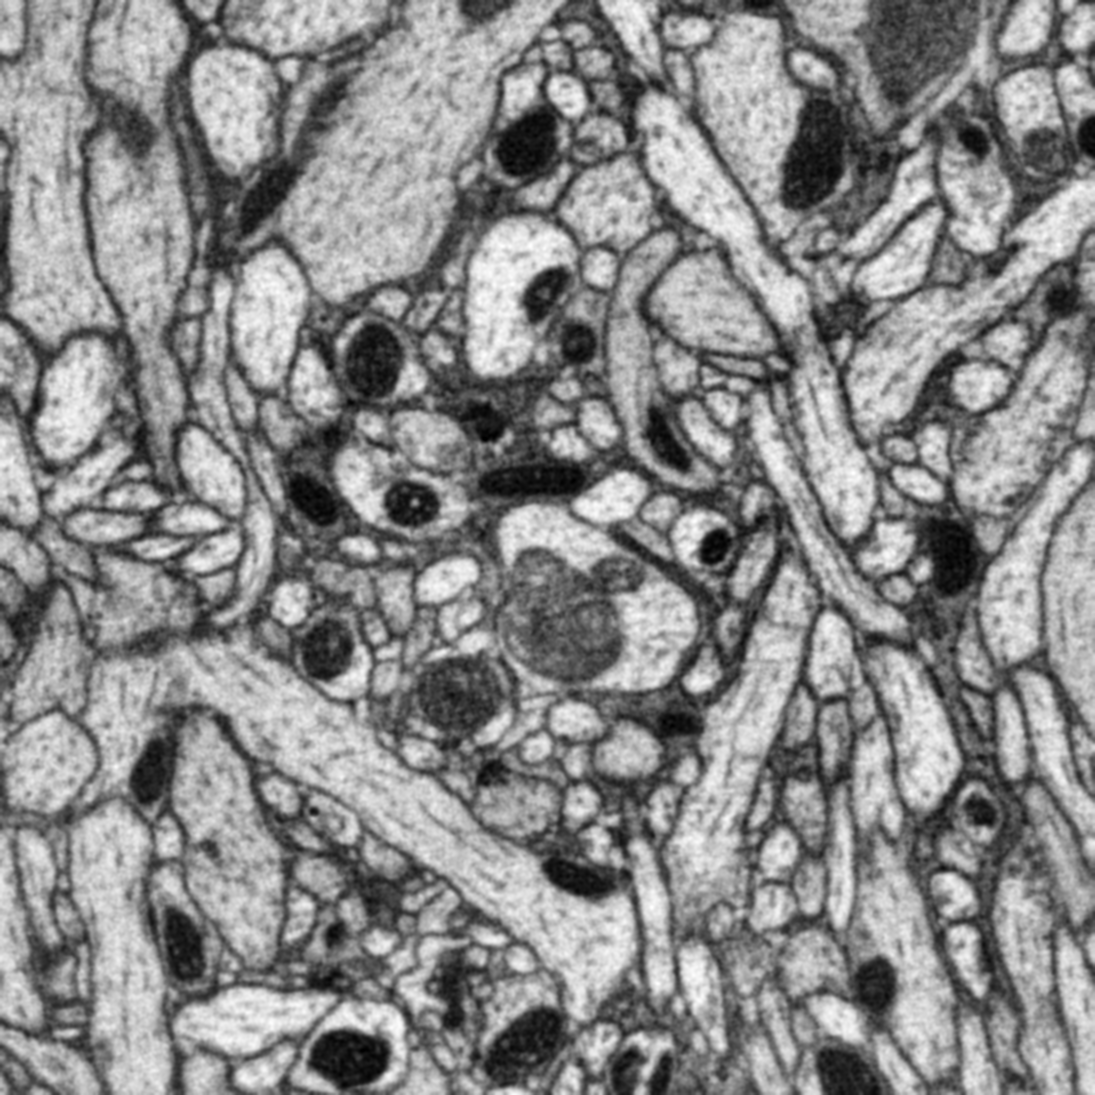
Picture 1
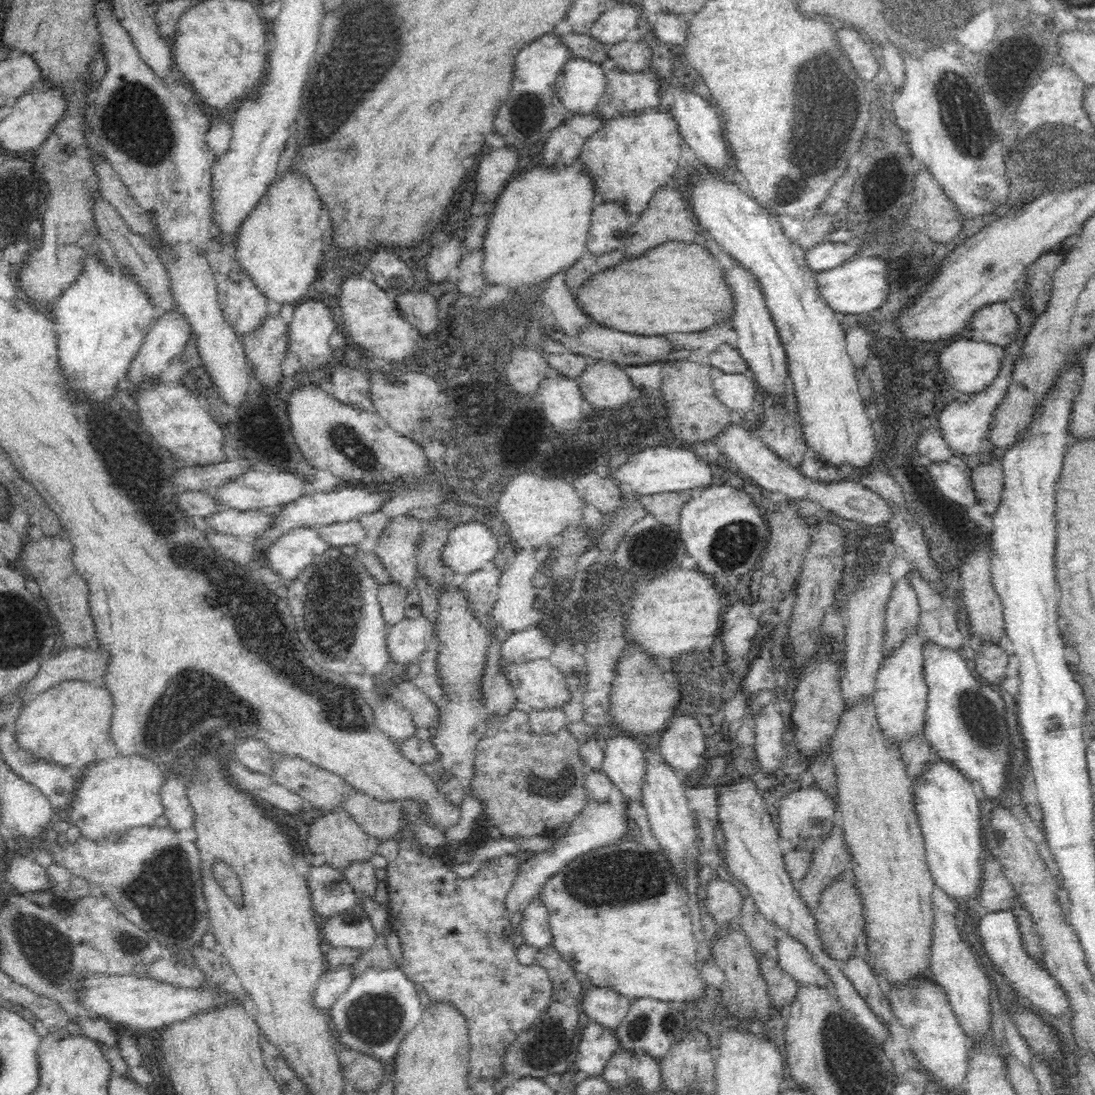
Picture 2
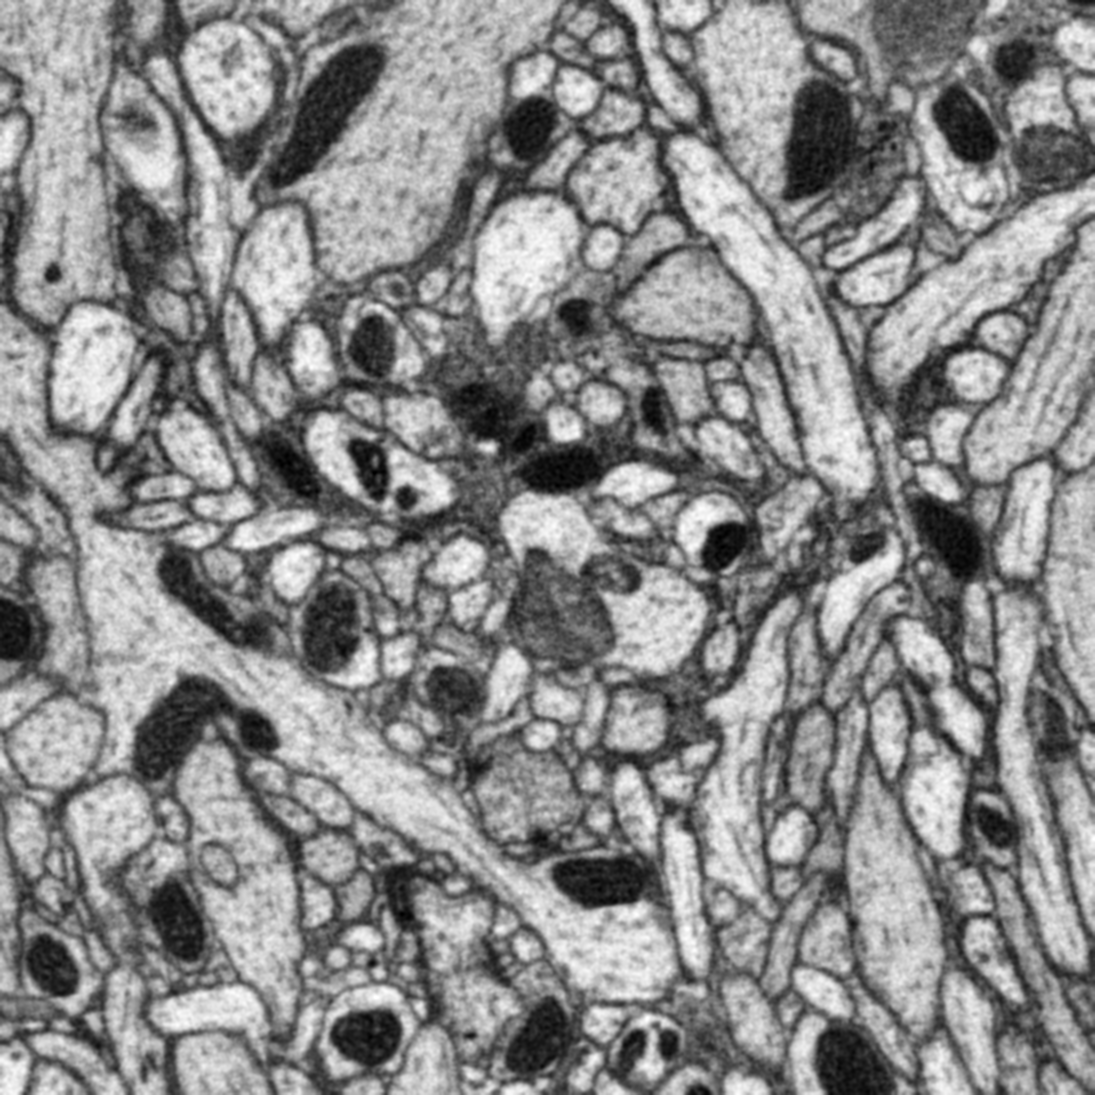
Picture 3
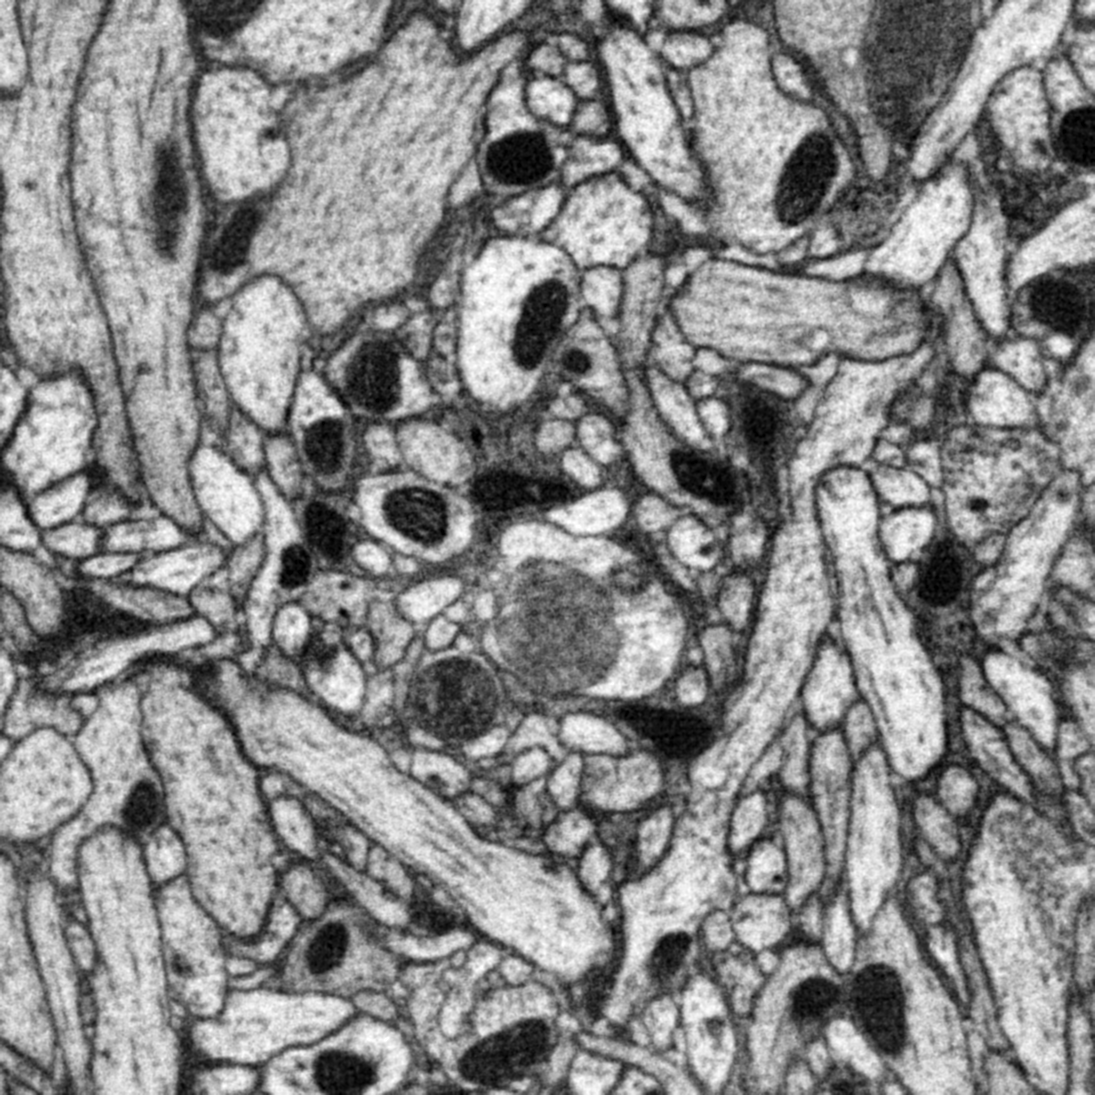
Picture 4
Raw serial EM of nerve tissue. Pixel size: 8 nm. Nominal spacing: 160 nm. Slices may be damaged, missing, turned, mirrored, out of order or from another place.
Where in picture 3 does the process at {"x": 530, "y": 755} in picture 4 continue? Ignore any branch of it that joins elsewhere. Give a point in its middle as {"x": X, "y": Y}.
{"x": 539, "y": 735}

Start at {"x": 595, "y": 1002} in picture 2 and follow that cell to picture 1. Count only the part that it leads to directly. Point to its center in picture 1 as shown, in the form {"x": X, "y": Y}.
{"x": 594, "y": 1044}

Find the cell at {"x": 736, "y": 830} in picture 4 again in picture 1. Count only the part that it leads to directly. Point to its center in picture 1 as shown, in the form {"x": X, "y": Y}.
{"x": 766, "y": 803}

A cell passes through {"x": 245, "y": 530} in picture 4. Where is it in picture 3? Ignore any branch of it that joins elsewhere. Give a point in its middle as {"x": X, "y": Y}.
{"x": 194, "y": 447}

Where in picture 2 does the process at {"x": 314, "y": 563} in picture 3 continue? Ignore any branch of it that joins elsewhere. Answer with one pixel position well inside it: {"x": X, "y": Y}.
{"x": 291, "y": 552}

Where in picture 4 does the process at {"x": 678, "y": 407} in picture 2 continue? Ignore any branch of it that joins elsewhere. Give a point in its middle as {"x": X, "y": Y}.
{"x": 673, "y": 356}

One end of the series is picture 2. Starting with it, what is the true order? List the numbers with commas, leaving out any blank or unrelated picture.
2, 3, 1, 4

